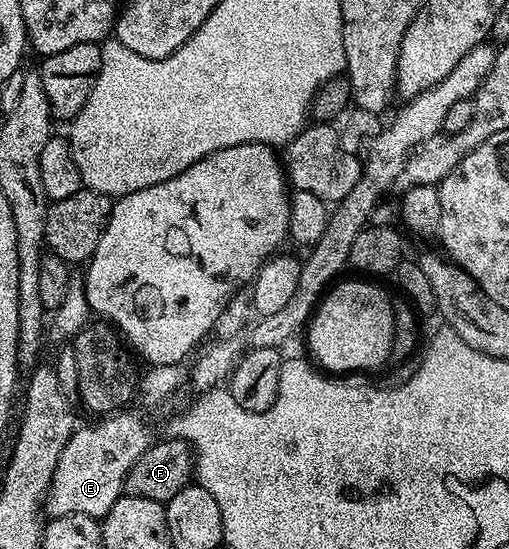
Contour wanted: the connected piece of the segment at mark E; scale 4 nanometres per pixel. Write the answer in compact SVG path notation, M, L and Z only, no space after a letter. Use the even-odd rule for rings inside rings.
M120 410L105 415L96 420L97 424L77 427L72 433L70 442L66 442L62 450L62 458L58 458L58 466L50 482L46 501L49 517L86 514L103 518L110 506L114 506L114 502L125 495L124 483L126 474L130 474L130 466L134 466L134 462L138 462L138 458L142 458L145 450L154 443L147 422L128 411Z

